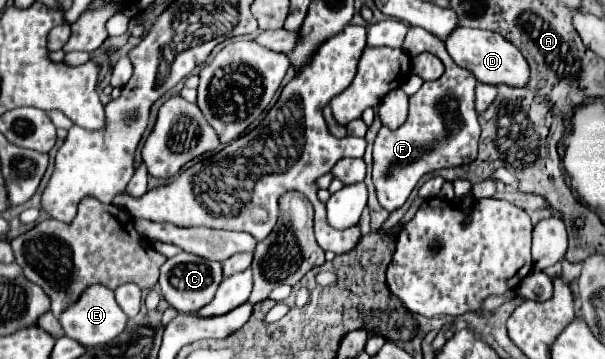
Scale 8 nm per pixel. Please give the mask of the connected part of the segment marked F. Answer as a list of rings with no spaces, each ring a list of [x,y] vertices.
[[[429,35],[429,49],[439,53],[445,73],[441,79],[423,83],[423,87],[409,101],[409,117],[399,129],[381,127],[373,143],[373,183],[377,187],[377,197],[383,209],[399,209],[423,175],[469,165],[477,159],[477,141],[481,127],[475,111],[475,85],[477,79],[467,69],[455,65],[445,53],[443,41]]]

